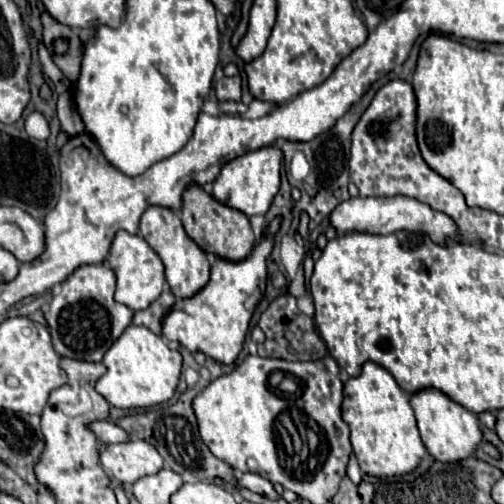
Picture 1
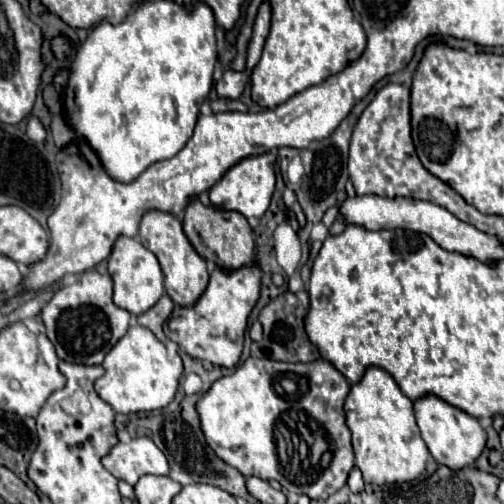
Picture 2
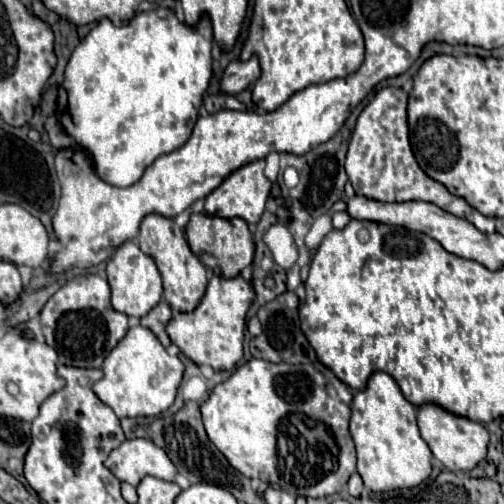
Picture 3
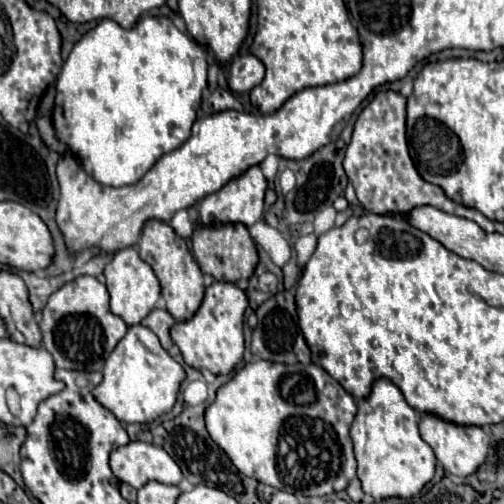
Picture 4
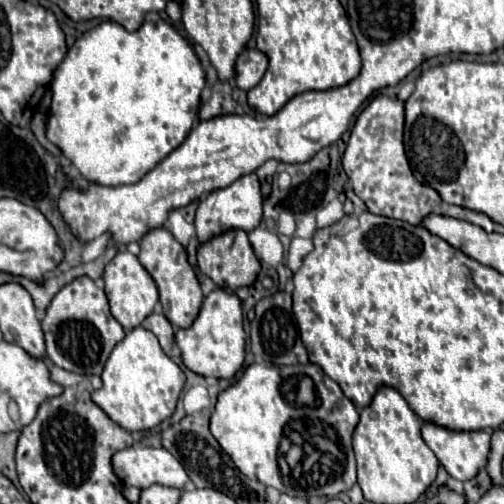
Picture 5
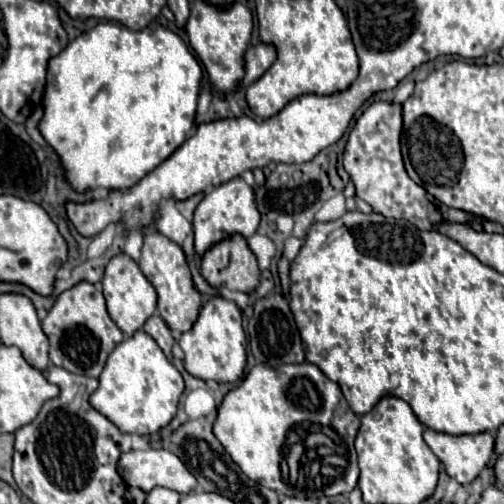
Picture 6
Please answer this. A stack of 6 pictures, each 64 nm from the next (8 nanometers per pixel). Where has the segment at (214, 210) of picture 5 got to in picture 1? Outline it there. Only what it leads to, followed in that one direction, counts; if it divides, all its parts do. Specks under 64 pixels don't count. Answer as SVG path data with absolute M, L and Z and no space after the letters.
M264 146L258 150L250 150L230 162L226 162L214 180L212 196L232 208L242 210L246 216L266 214L274 196L280 190L280 166L282 166L282 150L278 146Z

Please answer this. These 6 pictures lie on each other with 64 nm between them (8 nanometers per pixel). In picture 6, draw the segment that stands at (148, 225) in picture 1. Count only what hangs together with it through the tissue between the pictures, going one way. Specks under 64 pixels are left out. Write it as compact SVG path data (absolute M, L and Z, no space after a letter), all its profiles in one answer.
M152 232L144 238L142 256L140 256L138 264L140 264L140 270L144 272L144 276L152 282L152 286L158 292L158 312L164 318L164 322L170 326L170 330L180 334L180 332L186 332L188 328L192 328L192 324L198 318L200 306L202 306L202 298L194 286L194 280L192 280L192 274L186 264L186 256L184 256L182 248L176 242L172 242L170 238L166 238L164 234Z

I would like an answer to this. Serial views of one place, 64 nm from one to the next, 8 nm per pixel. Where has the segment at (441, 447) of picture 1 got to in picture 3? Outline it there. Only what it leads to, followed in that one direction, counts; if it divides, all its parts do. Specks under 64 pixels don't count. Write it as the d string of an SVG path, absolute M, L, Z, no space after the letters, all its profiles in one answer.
M428 402L428 404L418 406L418 428L420 428L422 438L430 446L434 458L438 458L450 472L468 472L480 460L486 458L488 430L480 422L474 422L470 418L458 416L454 412L444 410L438 404Z

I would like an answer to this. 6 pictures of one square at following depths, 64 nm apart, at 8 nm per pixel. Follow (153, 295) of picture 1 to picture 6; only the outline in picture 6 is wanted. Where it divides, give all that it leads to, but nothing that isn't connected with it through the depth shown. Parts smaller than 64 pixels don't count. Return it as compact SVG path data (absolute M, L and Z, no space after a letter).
M124 252L114 256L108 262L104 278L102 278L102 286L104 286L104 298L106 298L108 314L118 324L118 328L124 332L124 336L132 336L136 330L140 330L144 326L144 322L156 312L156 290L154 290L154 286L142 274L140 266Z

